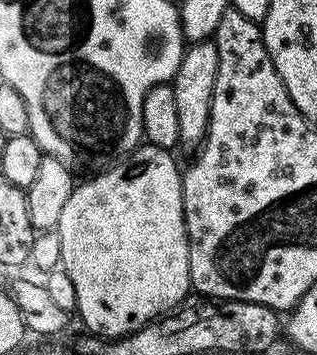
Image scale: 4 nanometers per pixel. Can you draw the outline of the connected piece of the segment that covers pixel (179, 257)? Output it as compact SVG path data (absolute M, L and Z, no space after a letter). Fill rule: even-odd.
M144 142L135 148L130 155L114 165L108 166L100 175L80 182L73 189L69 201L65 201L65 209L61 209L61 221L57 228L61 241L61 270L69 273L69 281L73 281L73 290L77 292L75 311L83 318L88 332L98 335L101 339L119 339L123 335L131 335L141 329L146 323L174 311L192 290L191 274L189 273L189 245L187 244L187 222L183 219L183 177L181 167L175 164L172 152L156 147L150 142Z

